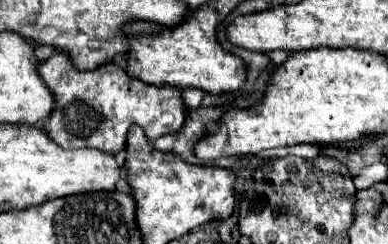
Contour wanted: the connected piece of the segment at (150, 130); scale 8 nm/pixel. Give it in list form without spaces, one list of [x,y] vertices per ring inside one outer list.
[[[55,51],[37,67],[37,73],[55,99],[53,113],[45,121],[43,129],[47,137],[63,149],[93,147],[115,155],[125,147],[127,129],[131,125],[139,125],[149,143],[153,143],[165,133],[177,133],[185,123],[187,109],[181,101],[181,89],[147,85],[129,77],[123,67],[113,63],[101,65],[93,71],[79,71],[71,65],[65,53]]]

